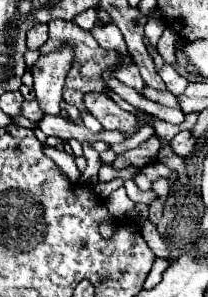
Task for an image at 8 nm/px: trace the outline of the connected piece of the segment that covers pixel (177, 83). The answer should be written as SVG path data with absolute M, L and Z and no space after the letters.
M165 64L165 66L163 66L163 70L159 72L159 76L161 76L161 78L163 78L163 82L167 84L167 90L169 90L169 92L173 92L175 96L183 94L183 90L185 90L185 88L187 88L187 84L189 84L189 80L187 80L185 76L177 74L177 70L175 70L173 66L169 66L169 64Z

